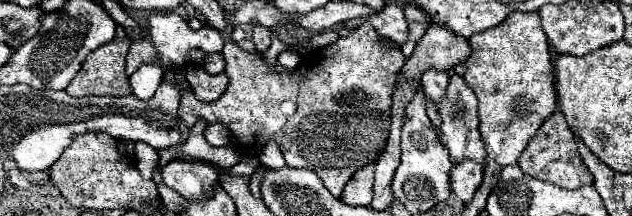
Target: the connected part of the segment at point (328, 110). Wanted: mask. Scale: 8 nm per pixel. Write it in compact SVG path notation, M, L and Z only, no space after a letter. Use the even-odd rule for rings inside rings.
M361 24L347 36L341 36L335 44L305 54L297 70L277 72L275 68L269 68L259 54L243 52L229 38L223 48L227 62L225 74L229 76L229 86L223 92L223 98L203 104L195 100L193 90L187 88L179 98L178 114L189 130L200 119L205 120L206 124L221 122L227 126L231 137L235 138L235 148L241 152L255 154L265 142L275 140L288 166L315 170L327 190L339 198L349 178L359 168L375 162L387 144L391 92L397 82L397 74L405 64L405 56L399 48L385 46L383 40L385 38L379 36L373 26Z

